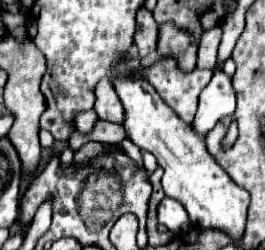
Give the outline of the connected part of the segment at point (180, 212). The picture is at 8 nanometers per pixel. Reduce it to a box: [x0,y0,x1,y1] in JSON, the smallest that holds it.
[158,198,192,234]

